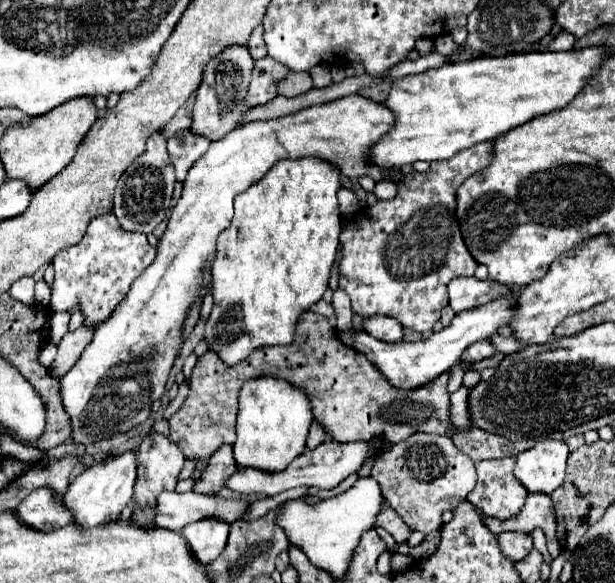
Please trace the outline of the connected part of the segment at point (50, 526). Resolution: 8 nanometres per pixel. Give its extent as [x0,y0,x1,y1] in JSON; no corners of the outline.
[16,488,72,532]

